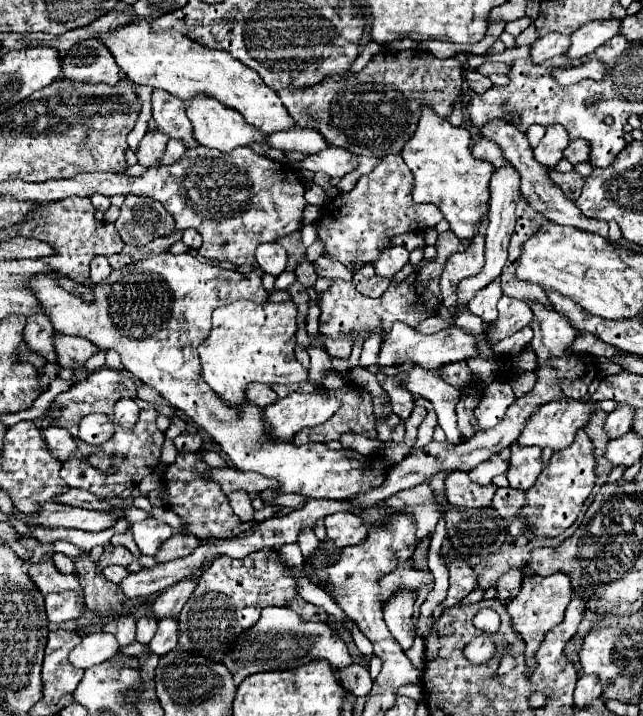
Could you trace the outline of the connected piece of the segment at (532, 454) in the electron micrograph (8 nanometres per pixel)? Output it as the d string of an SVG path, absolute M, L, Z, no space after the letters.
M516 443L510 447L512 457L510 457L510 467L508 467L508 481L510 487L528 491L538 475L542 473L542 449L538 447L518 447Z

